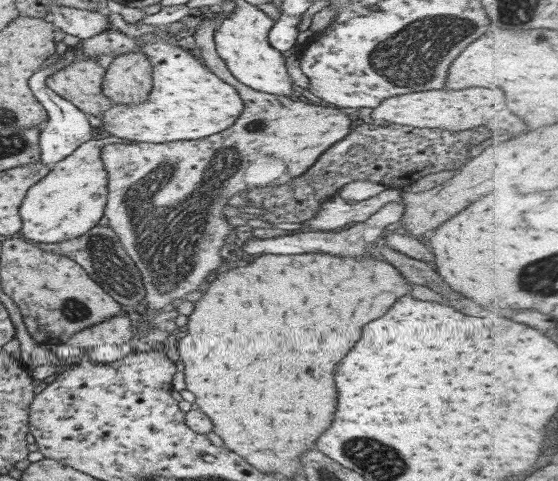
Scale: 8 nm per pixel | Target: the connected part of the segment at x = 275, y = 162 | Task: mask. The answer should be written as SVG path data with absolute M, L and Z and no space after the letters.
M200 16L190 32L198 56L202 56L203 65L210 72L214 72L216 77L234 86L243 101L242 113L236 117L236 121L222 133L214 133L202 139L172 140L161 144L110 143L102 145L100 149L99 157L107 176L107 199L103 215L108 220L107 227L117 235L120 245L138 268L145 289L144 311L140 313L138 324L133 328L133 337L136 339L144 337L150 329L154 329L154 326L150 325L152 317L170 308L176 299L183 300L184 295L198 291L204 279L222 263L222 257L218 253L227 238L236 234L234 229L239 229L227 223L222 214L226 201L249 188L262 185L280 186L303 175L330 145L346 137L354 119L348 117L340 108L293 101L290 98L254 91L239 84L215 52L212 19Z

